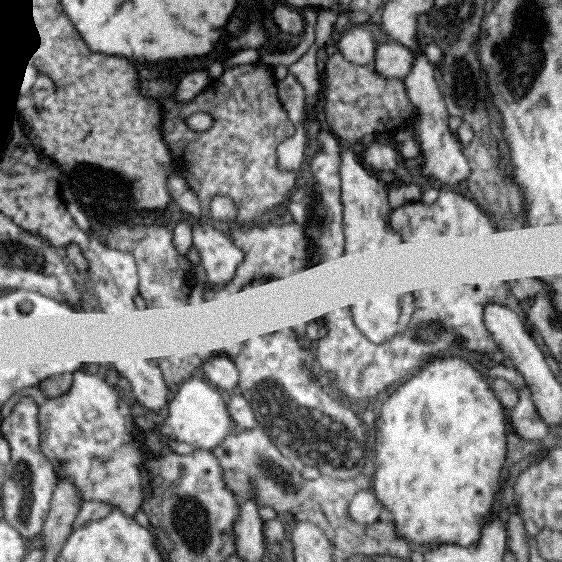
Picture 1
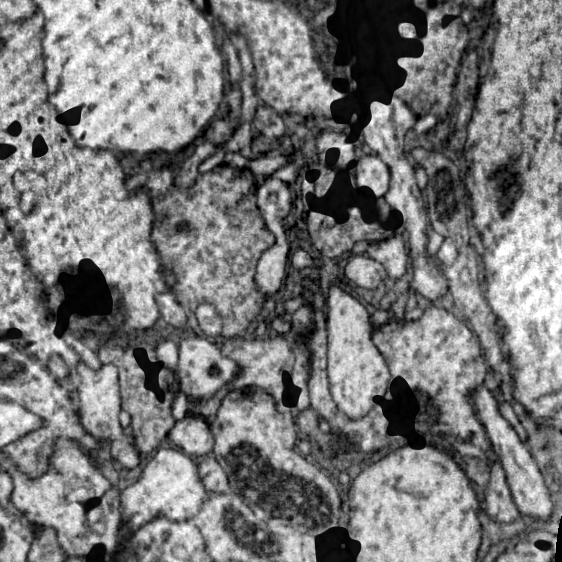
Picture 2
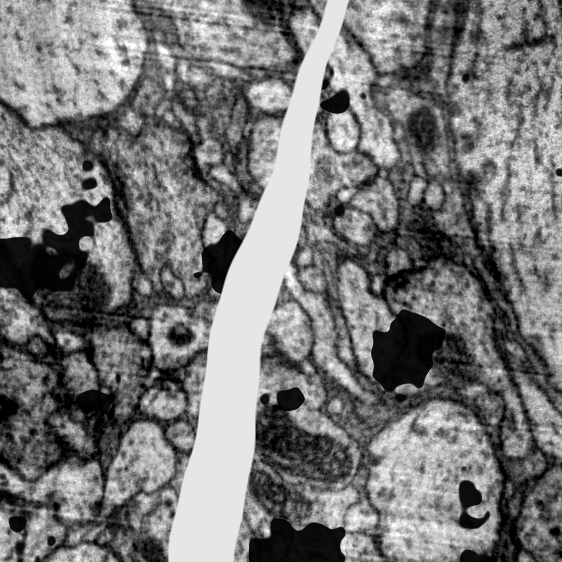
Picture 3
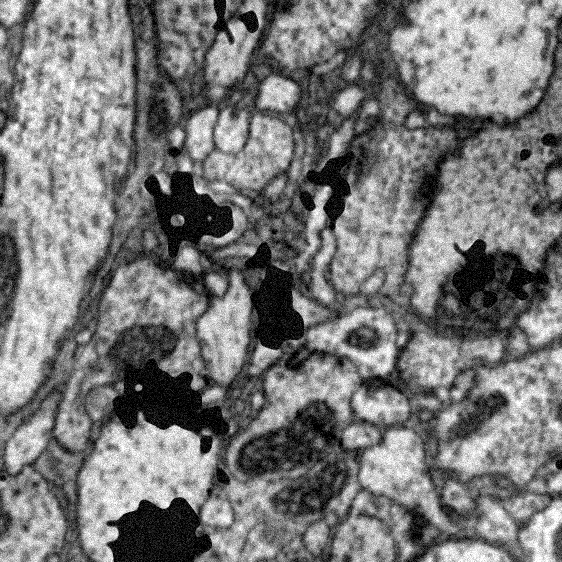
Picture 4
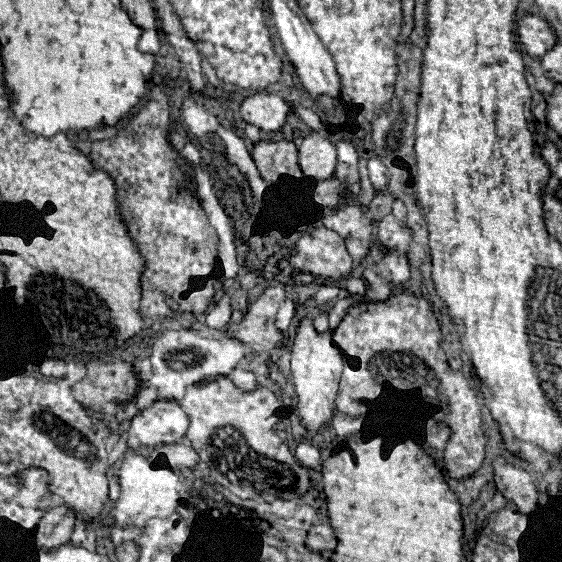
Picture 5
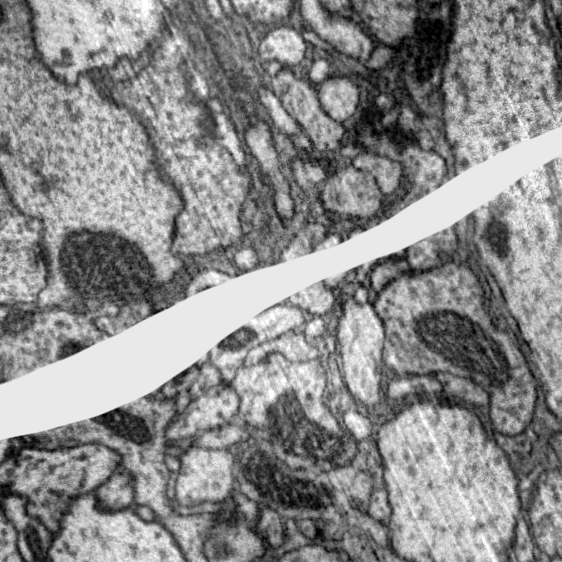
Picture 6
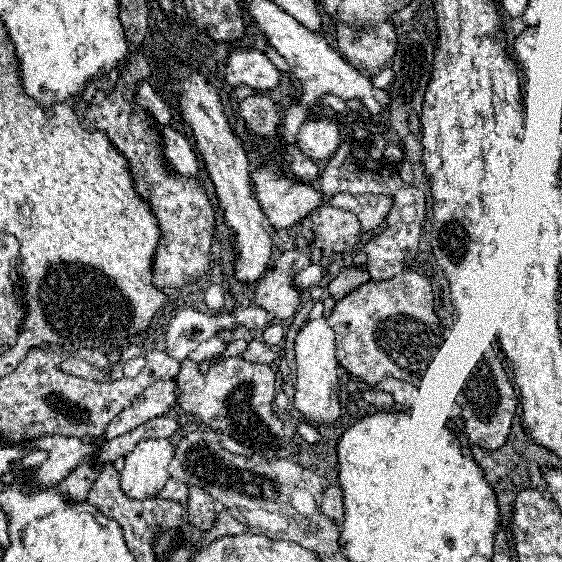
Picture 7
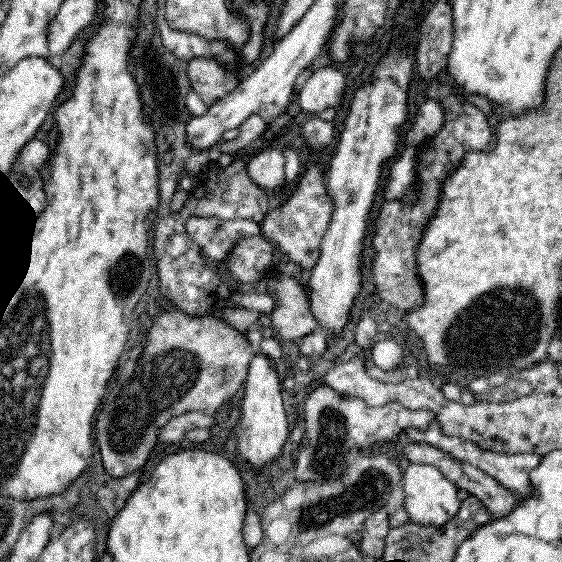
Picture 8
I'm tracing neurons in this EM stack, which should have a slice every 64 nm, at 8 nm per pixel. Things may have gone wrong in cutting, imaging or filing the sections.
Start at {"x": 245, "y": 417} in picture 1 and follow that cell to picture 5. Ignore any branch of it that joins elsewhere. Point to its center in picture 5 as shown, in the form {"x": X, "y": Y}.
{"x": 179, "y": 456}

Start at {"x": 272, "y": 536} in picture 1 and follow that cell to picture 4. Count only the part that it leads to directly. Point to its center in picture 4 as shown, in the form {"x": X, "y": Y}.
{"x": 314, "y": 539}

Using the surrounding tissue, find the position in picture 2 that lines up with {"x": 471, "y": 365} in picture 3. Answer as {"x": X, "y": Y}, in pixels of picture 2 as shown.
{"x": 453, "y": 420}

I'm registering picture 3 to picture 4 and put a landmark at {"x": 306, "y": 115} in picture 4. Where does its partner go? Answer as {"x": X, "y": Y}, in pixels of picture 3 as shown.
{"x": 231, "y": 111}

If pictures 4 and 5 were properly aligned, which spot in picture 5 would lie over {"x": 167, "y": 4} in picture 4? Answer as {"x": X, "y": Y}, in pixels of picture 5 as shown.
{"x": 386, "y": 32}

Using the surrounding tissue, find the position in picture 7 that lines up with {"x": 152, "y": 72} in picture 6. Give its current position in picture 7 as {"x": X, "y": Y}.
{"x": 123, "y": 101}

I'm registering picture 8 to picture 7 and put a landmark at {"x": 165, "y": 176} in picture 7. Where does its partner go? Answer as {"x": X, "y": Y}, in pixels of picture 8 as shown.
{"x": 409, "y": 202}

